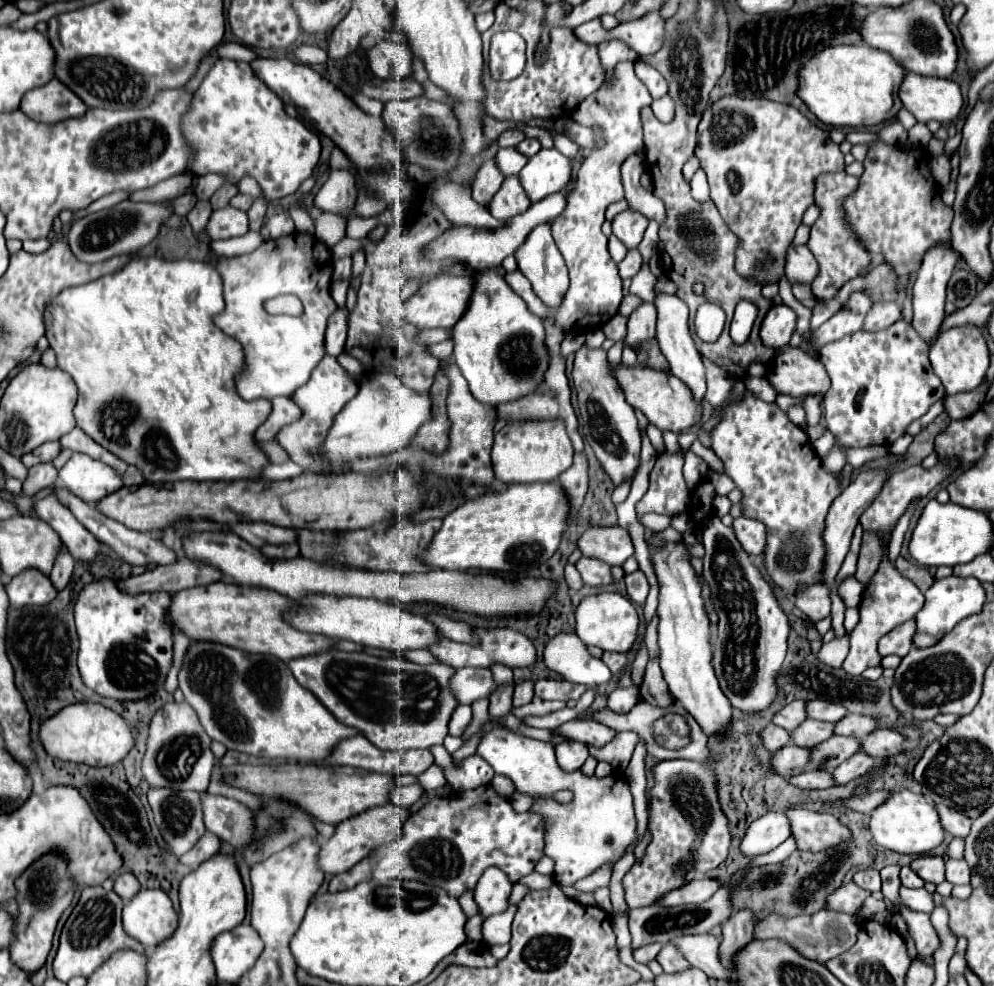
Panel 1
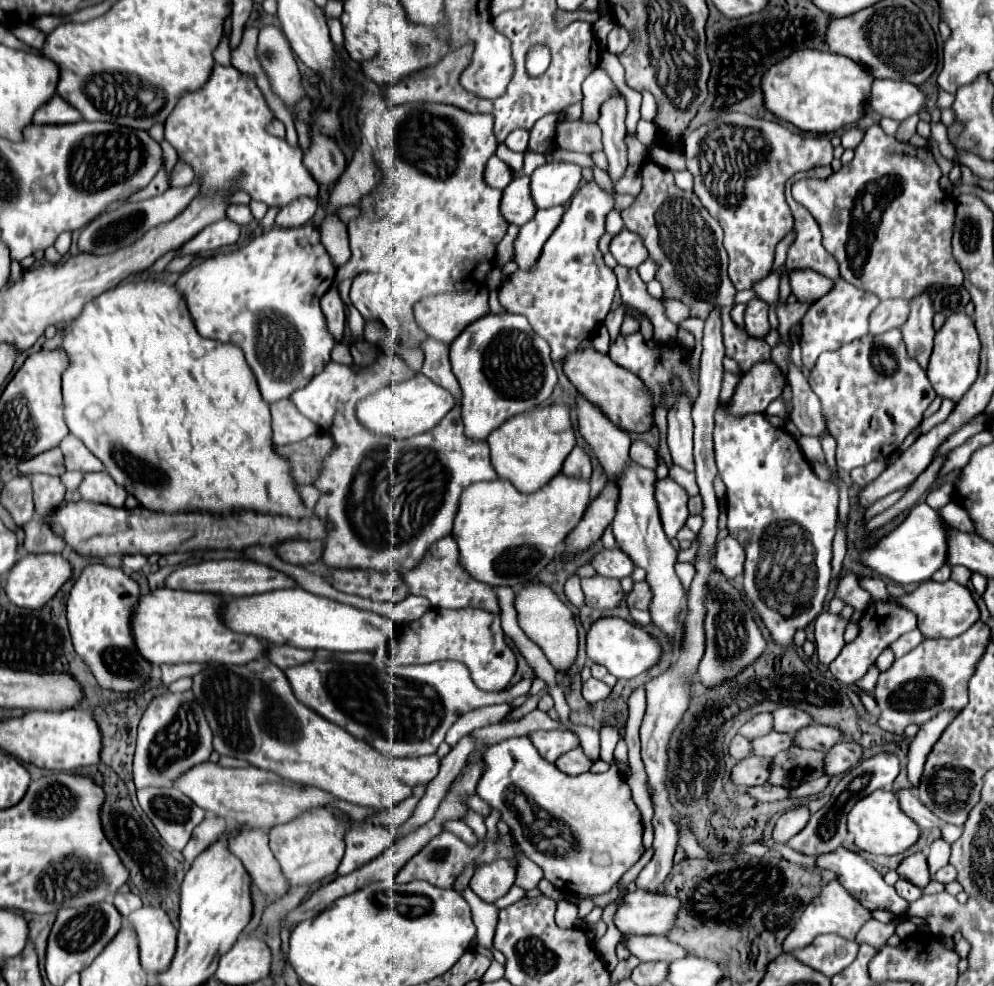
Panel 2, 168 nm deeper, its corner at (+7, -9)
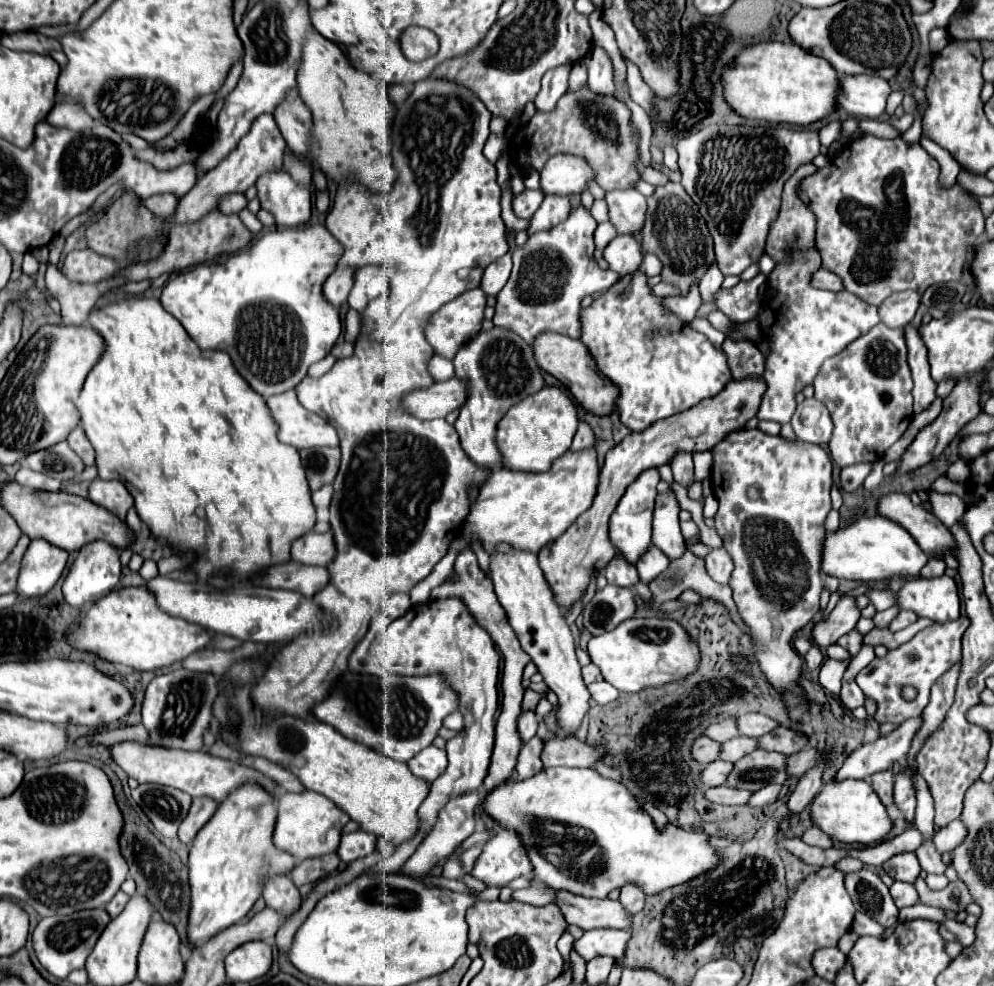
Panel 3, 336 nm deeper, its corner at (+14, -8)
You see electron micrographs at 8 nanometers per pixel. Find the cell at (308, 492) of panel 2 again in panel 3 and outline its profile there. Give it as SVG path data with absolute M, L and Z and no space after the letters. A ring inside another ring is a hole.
M327 485L327 487L321 487L317 491L311 491L311 499L313 499L313 505L319 513L319 519L327 523L327 517L329 517L329 497L333 493L333 487Z

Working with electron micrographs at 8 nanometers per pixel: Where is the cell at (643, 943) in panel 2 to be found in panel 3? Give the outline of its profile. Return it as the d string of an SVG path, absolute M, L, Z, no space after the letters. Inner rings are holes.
M591 929L591 931L585 931L581 939L575 941L575 949L585 961L599 957L599 955L609 955L613 959L621 959L627 951L629 939L631 939L629 931Z

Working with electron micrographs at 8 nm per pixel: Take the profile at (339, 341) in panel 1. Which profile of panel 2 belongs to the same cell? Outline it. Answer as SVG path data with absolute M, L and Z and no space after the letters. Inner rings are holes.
M330 288L324 296L322 296L322 312L328 320L328 330L334 334L334 338L340 342L342 340L342 332L346 328L346 314L344 314L344 302L338 294L338 288Z

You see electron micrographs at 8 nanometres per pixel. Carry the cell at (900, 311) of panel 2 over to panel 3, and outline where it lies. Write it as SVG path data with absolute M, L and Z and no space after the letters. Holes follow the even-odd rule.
M917 291L891 293L879 305L881 323L885 323L887 327L905 327L907 323L913 321L919 301L921 301L921 293L917 293Z

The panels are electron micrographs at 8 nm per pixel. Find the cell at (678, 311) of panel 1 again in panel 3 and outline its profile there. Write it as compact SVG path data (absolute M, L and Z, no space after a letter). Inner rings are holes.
M679 451L673 459L671 459L671 469L673 469L673 477L677 483L681 485L691 485L693 481L693 457L687 451Z

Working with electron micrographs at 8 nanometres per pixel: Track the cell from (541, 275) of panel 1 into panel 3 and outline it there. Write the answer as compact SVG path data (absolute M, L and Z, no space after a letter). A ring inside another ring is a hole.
M545 195L541 207L535 211L535 215L529 219L529 227L527 227L527 235L533 235L537 231L549 229L559 225L561 221L565 221L565 217L569 215L571 205L567 197L551 197Z

